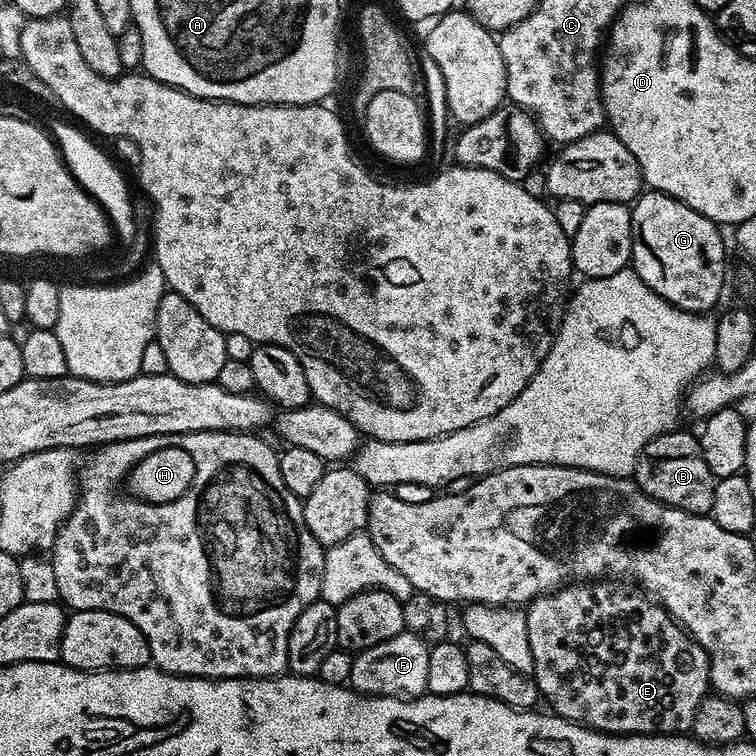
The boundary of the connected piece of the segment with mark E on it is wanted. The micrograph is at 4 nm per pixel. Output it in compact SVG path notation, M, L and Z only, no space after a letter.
M572 582L567 586L558 588L554 592L547 592L544 596L537 596L531 604L527 605L526 630L530 634L530 654L534 654L532 672L536 681L536 689L546 701L547 707L555 715L573 720L576 724L583 724L585 728L597 728L600 732L613 732L615 736L670 736L684 734L691 729L694 714L698 714L698 706L710 692L708 678L708 655L697 640L693 640L685 629L673 620L666 609L653 597L637 590L632 586L625 586L620 582Z

